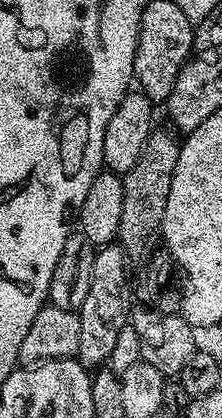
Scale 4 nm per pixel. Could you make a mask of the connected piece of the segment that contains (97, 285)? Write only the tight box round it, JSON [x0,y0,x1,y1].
[75,245,134,369]

